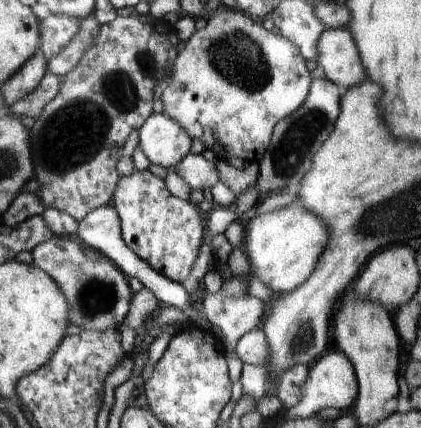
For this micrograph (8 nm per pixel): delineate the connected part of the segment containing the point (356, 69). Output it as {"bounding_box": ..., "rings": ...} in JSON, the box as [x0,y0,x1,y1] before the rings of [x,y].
{"bounding_box":[317,29,364,88],"rings":[[[328,29],[318,39],[317,65],[337,87],[350,88],[364,80],[364,68],[348,30]]]}

